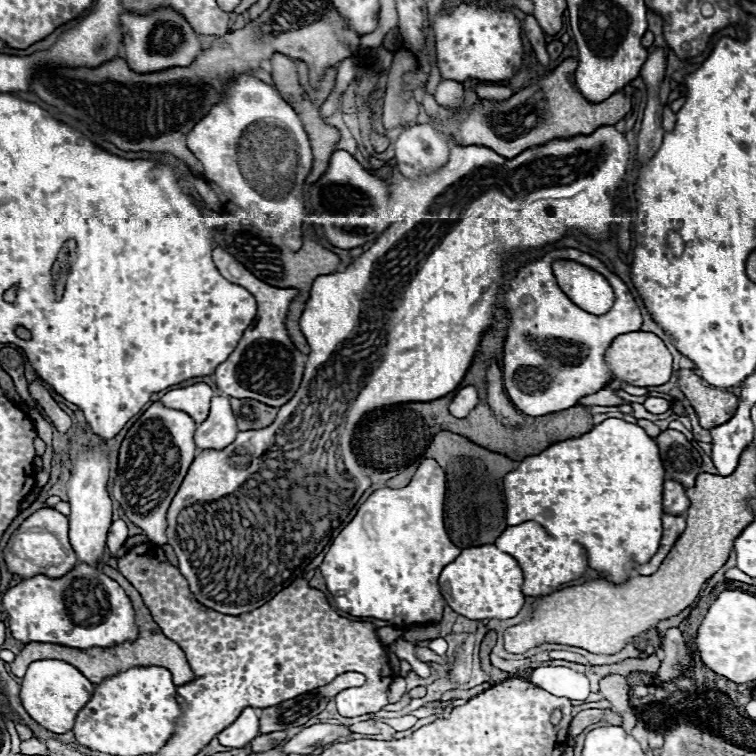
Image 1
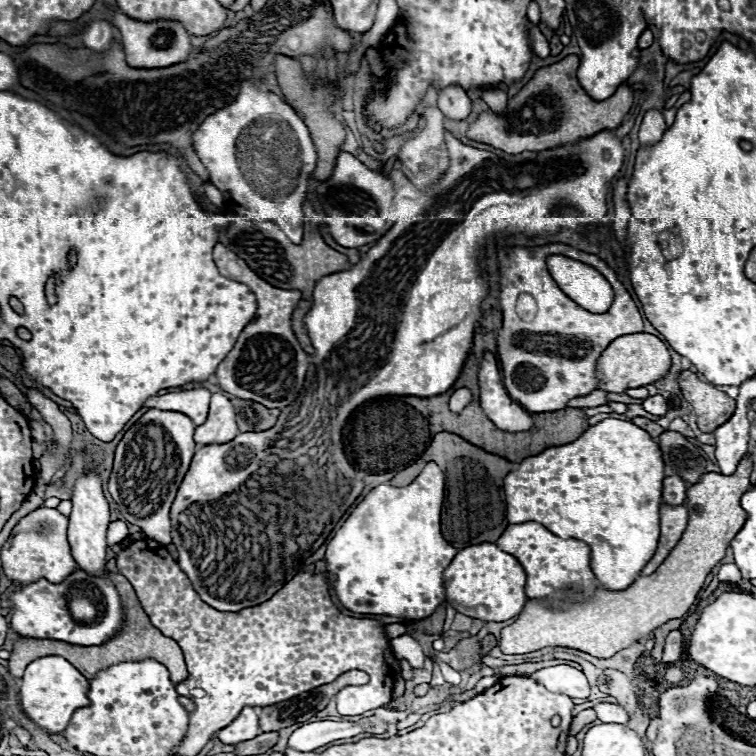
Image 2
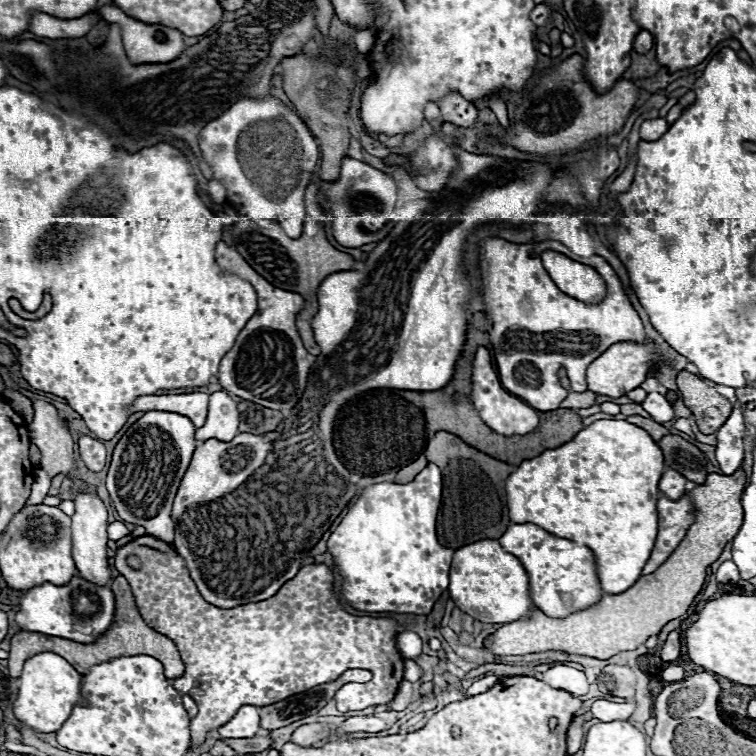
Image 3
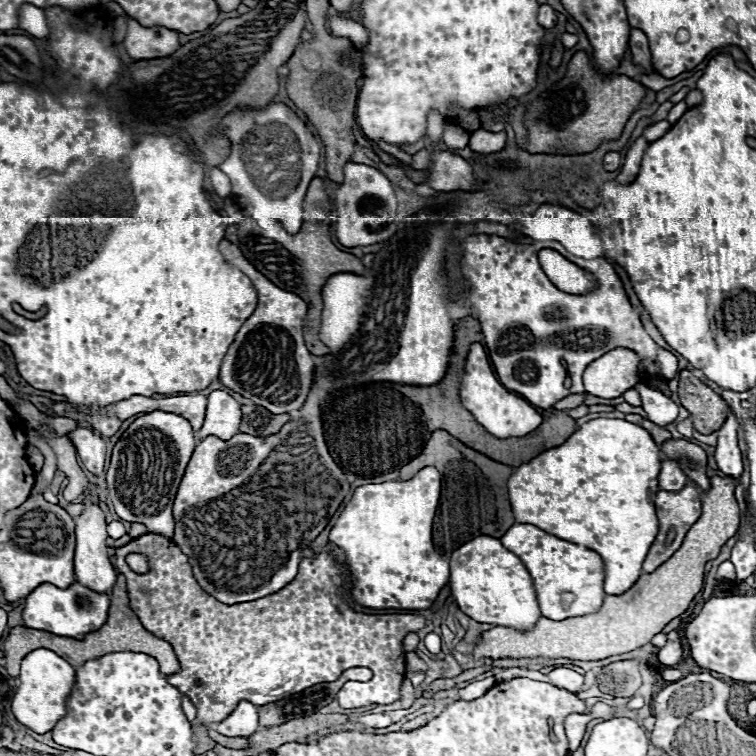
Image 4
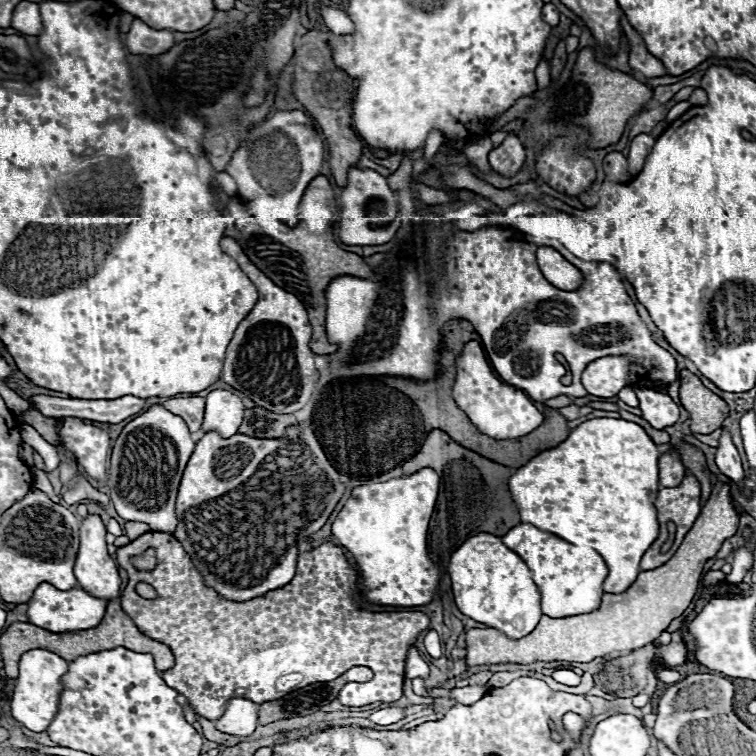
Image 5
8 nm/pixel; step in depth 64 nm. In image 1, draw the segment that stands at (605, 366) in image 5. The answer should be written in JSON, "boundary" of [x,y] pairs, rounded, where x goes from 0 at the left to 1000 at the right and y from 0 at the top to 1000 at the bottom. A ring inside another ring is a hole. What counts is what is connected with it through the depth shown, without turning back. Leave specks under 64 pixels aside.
{"boundary":[[[843,438],[817,444],[804,460],[802,476],[810,487],[810,505],[804,511],[812,516],[820,513],[820,505],[839,511],[873,511],[889,497],[889,468],[872,446],[860,439]]]}

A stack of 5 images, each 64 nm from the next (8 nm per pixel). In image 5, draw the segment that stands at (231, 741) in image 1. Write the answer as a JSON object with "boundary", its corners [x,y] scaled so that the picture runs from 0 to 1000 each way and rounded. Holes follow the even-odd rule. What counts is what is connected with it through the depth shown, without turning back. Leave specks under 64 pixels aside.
{"boundary":[[[307,923],[299,942],[283,955],[283,960],[304,974],[331,974],[341,960],[341,937],[341,931],[325,923]]]}

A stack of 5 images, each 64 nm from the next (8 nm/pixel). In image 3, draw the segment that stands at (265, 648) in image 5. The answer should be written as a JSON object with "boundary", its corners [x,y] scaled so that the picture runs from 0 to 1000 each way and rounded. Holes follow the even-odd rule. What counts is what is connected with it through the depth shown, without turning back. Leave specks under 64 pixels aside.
{"boundary":[[[185,709],[153,730],[153,754],[167,762],[175,775],[180,802],[190,823],[206,836],[228,844],[238,860],[246,889],[241,897],[228,899],[228,907],[238,918],[249,918],[262,931],[262,944],[251,955],[254,979],[251,992],[262,989],[272,971],[288,960],[296,960],[323,931],[354,934],[365,931],[386,918],[405,915],[421,905],[439,902],[460,885],[481,885],[492,889],[489,899],[489,934],[516,931],[532,902],[532,868],[524,860],[524,828],[537,833],[537,825],[526,825],[516,817],[474,817],[452,807],[450,796],[439,783],[439,754],[431,746],[399,749],[397,757],[354,794],[312,802],[304,807],[275,799],[259,780],[243,741],[214,714],[201,709]],[[183,735],[188,743],[185,754],[169,749],[167,738]]]}

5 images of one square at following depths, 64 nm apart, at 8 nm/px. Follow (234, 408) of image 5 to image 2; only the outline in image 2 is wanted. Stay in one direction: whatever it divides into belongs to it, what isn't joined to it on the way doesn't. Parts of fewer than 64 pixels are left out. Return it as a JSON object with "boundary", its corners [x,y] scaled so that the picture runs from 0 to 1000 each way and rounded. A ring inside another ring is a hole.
{"boundary":[[[280,521],[275,556],[259,566],[257,582],[262,590],[299,587],[317,574],[312,561],[312,548],[304,529],[296,521]]]}

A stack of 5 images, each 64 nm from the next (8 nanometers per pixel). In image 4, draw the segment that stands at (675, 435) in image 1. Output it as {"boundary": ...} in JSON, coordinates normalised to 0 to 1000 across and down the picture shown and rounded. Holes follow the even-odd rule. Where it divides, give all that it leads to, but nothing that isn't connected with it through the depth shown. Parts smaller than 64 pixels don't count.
{"boundary":[[[886,579],[886,582],[876,585],[873,593],[878,598],[878,606],[897,611],[902,624],[915,638],[921,638],[929,648],[937,648],[939,638],[937,638],[937,627],[934,627],[934,598],[926,590],[899,582],[899,579],[897,582]]]}

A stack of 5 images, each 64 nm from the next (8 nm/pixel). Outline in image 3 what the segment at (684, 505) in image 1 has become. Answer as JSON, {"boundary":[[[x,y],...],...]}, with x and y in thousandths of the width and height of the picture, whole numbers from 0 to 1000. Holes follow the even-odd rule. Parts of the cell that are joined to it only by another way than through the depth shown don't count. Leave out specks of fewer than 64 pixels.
{"boundary":[[[884,622],[873,635],[873,651],[886,661],[897,661],[902,653],[907,653],[907,638],[910,635],[902,632],[894,622]]]}

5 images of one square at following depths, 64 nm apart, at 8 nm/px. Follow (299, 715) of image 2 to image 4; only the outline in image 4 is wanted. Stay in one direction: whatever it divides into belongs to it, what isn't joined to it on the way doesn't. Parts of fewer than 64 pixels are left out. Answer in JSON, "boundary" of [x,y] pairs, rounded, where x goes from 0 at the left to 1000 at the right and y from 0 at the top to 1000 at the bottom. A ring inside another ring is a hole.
{"boundary":[[[463,884],[458,886],[447,899],[442,902],[426,902],[426,905],[415,905],[394,918],[378,921],[368,929],[357,929],[349,931],[341,942],[344,942],[344,960],[370,960],[381,952],[392,952],[399,947],[410,947],[413,942],[421,942],[423,937],[431,934],[431,929],[439,929],[447,918],[447,913],[463,902],[484,902],[492,897],[492,889],[487,884]]]}

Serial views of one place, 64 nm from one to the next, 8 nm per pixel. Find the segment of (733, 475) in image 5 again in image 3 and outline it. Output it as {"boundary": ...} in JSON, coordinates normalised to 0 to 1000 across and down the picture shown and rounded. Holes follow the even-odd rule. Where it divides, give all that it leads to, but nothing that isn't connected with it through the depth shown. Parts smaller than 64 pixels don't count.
{"boundary":[[[979,532],[971,534],[966,553],[947,571],[947,608],[952,614],[955,627],[971,627],[984,608],[984,550]]]}

